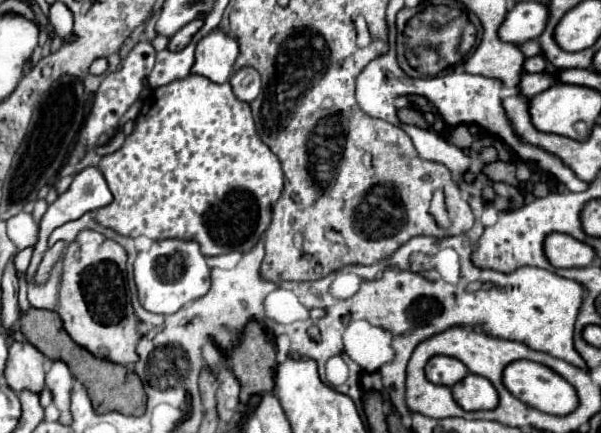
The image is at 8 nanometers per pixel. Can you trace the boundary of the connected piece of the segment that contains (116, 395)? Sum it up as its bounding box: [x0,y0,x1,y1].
[18,307,146,415]

